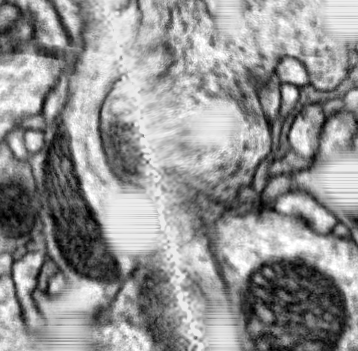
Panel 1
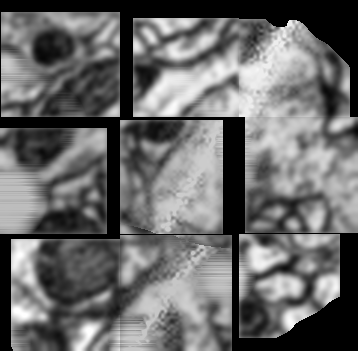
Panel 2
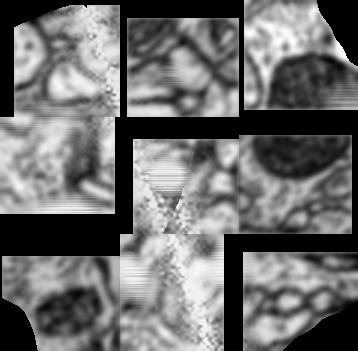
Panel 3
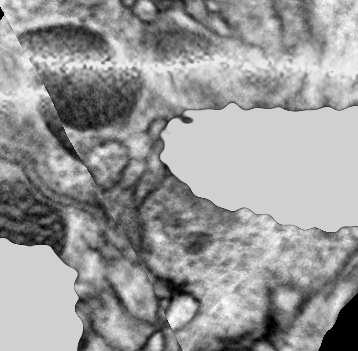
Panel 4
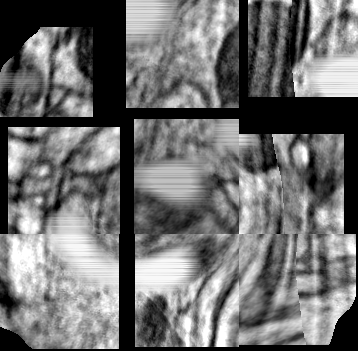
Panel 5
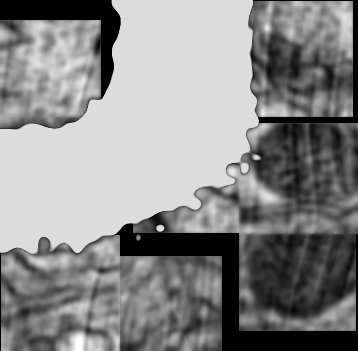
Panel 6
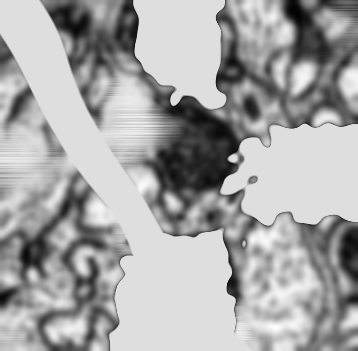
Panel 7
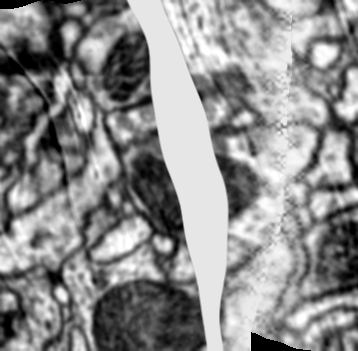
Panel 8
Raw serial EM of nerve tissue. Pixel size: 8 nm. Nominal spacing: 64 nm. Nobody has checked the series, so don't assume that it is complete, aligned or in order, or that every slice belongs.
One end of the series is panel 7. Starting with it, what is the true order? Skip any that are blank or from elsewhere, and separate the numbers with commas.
7, 8, 3, 5, 4, 6, 2, 1

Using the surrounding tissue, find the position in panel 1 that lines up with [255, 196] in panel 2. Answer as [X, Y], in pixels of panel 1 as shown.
[256, 108]

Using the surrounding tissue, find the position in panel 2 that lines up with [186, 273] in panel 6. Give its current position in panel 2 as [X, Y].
[131, 214]

